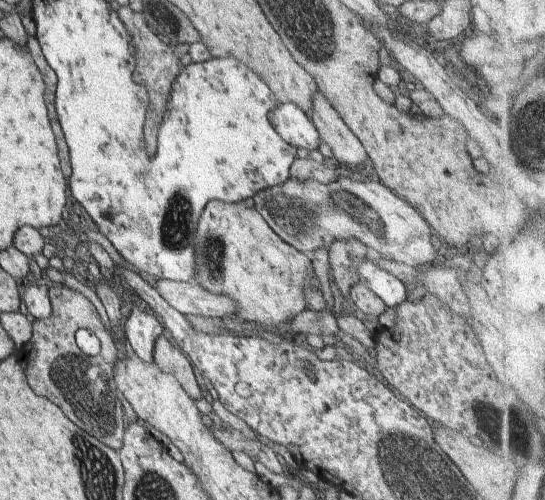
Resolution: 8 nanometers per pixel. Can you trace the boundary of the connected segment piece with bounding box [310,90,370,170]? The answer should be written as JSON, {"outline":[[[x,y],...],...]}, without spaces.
{"outline":[[[320,90],[313,94],[310,119],[319,132],[321,142],[330,146],[344,169],[361,170],[365,163],[370,164],[369,156],[358,137],[346,126],[333,104]]]}

